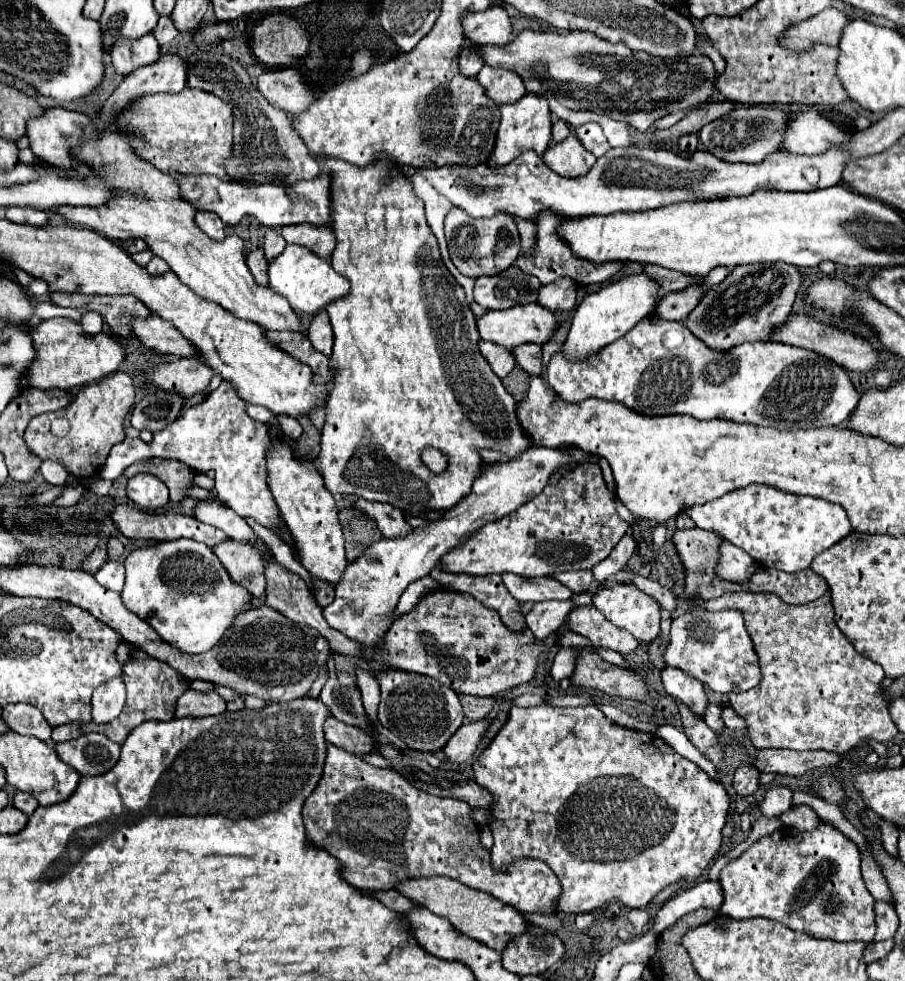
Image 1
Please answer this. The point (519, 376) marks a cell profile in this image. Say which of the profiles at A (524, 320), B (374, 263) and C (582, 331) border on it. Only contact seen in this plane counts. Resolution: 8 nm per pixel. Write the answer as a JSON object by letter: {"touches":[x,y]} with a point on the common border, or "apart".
{"A":"apart","B":{"touches":[508,391]},"C":"apart"}

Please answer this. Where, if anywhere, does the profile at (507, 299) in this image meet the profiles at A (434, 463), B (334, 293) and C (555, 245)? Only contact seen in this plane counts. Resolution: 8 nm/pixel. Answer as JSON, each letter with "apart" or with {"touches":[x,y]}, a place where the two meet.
{"A":"apart","B":"apart","C":{"touches":[528,274]}}

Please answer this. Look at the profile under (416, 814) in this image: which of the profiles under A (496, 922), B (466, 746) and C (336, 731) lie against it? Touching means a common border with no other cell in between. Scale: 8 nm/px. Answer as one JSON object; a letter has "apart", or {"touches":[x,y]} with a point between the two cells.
{"A":{"touches":[469,887]},"B":"apart","C":{"touches":[345,750]}}

